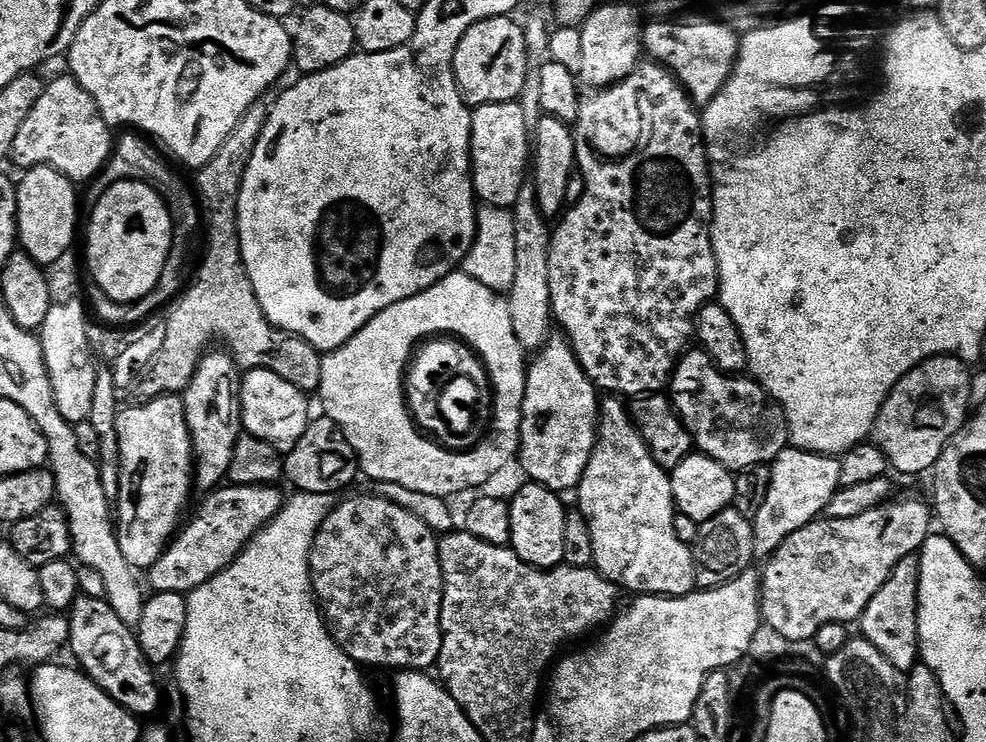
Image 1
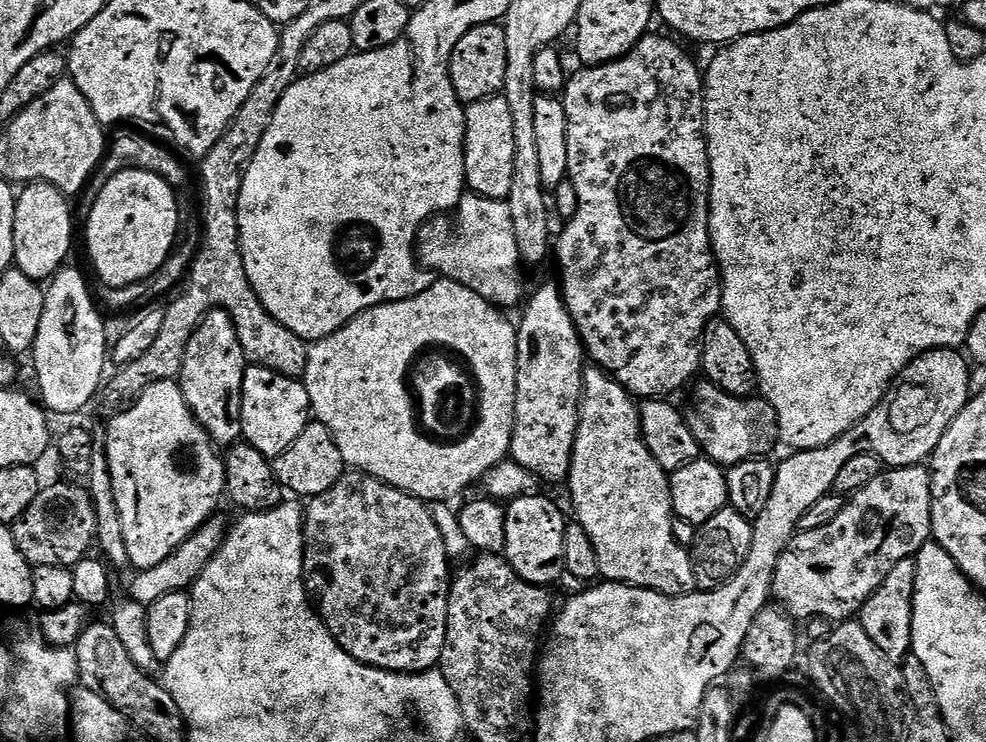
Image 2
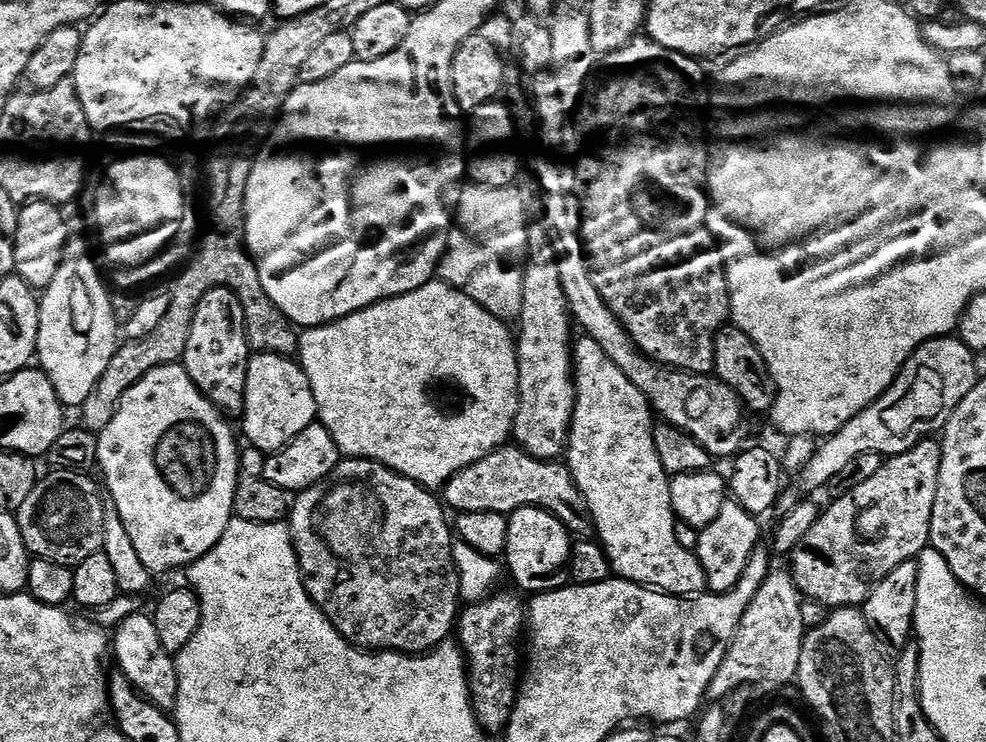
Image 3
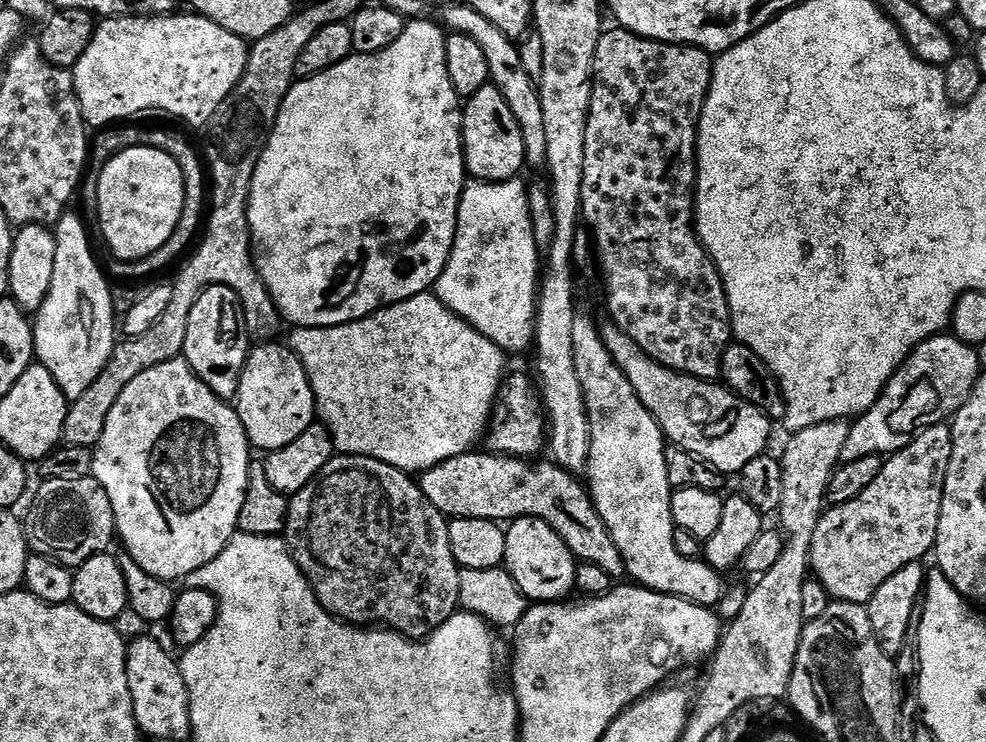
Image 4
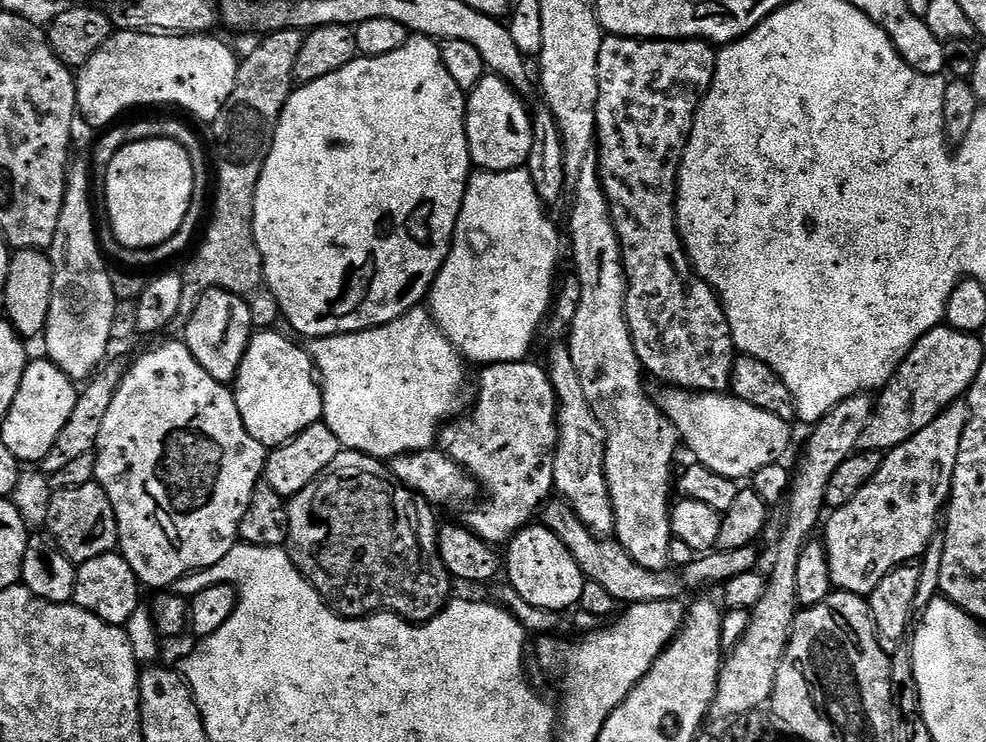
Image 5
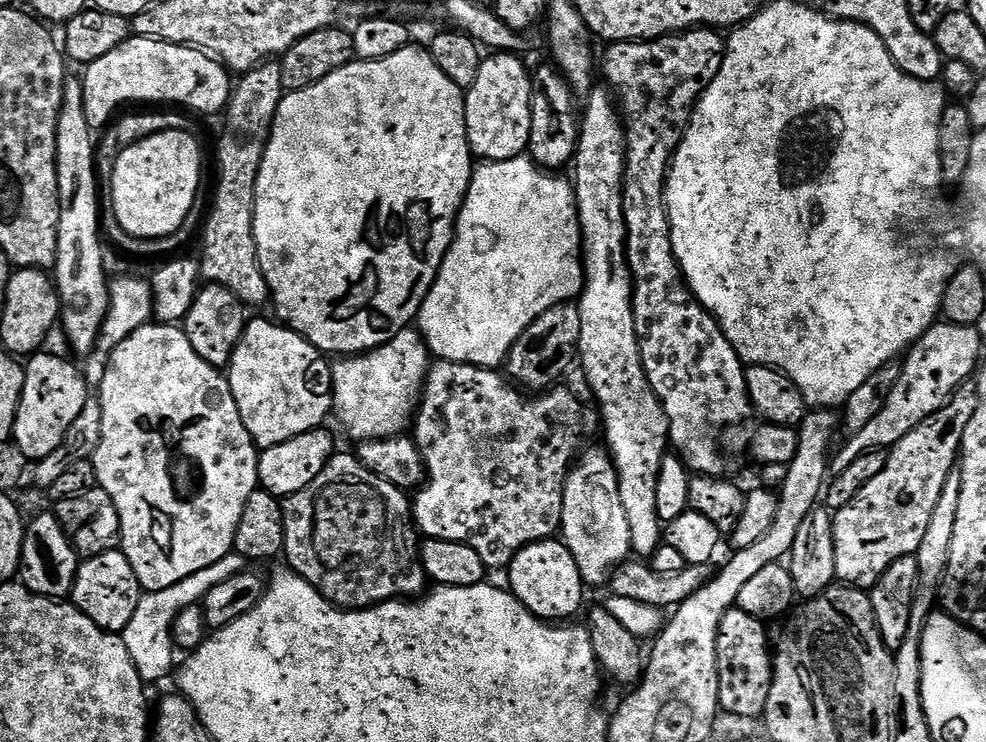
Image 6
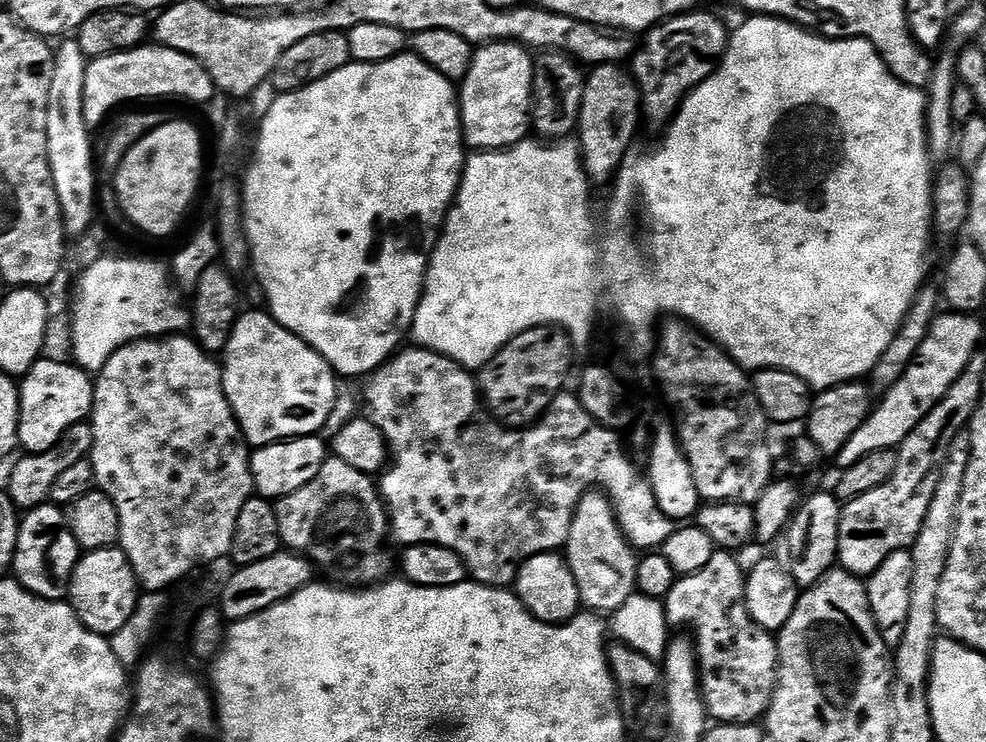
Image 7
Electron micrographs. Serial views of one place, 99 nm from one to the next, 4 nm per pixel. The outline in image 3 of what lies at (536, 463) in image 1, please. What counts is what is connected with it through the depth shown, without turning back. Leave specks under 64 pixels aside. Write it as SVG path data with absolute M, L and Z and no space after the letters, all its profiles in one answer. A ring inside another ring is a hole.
M532 222L528 226L528 251L522 261L522 310L518 317L520 336L515 337L518 378L520 379L520 405L512 427L515 443L526 454L539 460L559 461L568 446L568 432L572 428L572 415L576 409L576 385L572 371L574 347L574 321L568 311L566 294L562 290L562 278L558 275L558 262L554 258L554 246L550 246L550 234L543 222Z

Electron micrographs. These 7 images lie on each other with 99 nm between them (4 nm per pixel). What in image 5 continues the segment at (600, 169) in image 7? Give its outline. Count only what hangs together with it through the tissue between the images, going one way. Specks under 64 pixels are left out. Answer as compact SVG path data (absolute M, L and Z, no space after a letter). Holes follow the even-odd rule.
M589 155L582 162L582 170L574 182L574 188L576 197L572 200L572 260L576 263L574 274L582 285L582 298L570 322L572 333L566 340L566 346L570 350L570 358L574 358L574 370L578 370L578 379L582 382L586 402L590 402L590 410L594 410L598 422L604 428L604 477L608 483L616 519L615 539L628 551L630 558L638 562L638 566L663 572L669 567L668 547L674 539L668 488L670 492L670 481L673 479L672 459L676 456L676 444L678 448L676 427L660 413L655 399L651 395L648 397L648 392L644 389L646 376L634 350L628 319L624 313L628 278L624 274L620 240L616 236L616 227L612 224L612 210L608 206L608 195L604 193L604 183L600 180L600 165L595 155Z

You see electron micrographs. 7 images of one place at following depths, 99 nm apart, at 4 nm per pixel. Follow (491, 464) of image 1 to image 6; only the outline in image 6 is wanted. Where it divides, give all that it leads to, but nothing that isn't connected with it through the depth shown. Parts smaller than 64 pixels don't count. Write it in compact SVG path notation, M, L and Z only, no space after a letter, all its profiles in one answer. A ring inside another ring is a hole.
M409 326L402 329L398 335L390 338L390 342L378 346L373 352L361 352L359 356L346 356L337 359L335 363L331 365L334 416L344 423L345 430L356 439L356 442L385 440L388 436L399 436L409 431L424 395L424 384L428 380L430 367L428 346L415 327Z

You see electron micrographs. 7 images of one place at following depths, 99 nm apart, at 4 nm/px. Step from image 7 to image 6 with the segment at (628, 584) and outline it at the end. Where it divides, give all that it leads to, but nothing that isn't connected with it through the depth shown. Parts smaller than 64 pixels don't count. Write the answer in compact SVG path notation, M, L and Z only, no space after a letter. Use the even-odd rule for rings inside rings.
M603 447L587 448L568 469L559 535L570 554L574 554L574 562L585 585L607 585L612 573L629 559L632 552L630 522L626 519L626 506L622 506L620 483L611 455Z

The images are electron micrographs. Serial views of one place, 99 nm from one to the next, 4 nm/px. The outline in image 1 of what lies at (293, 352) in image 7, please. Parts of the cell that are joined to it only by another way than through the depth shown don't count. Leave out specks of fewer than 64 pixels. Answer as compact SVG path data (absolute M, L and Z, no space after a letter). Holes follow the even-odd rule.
M247 370L240 381L243 431L254 438L262 438L262 442L270 442L270 446L286 454L296 445L298 438L306 434L310 423L308 400L298 386L290 386L286 378L278 378L278 374L270 370Z

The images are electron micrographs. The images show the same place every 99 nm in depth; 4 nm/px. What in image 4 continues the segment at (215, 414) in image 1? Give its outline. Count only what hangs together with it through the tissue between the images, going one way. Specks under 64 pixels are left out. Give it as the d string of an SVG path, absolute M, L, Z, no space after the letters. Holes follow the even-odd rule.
M210 286L198 302L194 302L194 310L190 310L183 360L206 386L210 386L210 390L214 390L214 394L232 402L238 394L249 351L248 323L244 320L244 307L238 294L234 294L230 286Z

